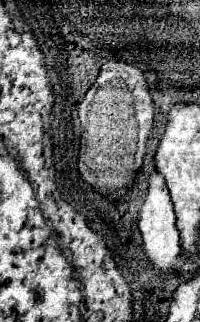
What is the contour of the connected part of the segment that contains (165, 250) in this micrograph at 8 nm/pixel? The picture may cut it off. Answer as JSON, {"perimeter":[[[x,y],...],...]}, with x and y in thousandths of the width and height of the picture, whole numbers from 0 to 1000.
{"perimeter":[[[785,525],[755,531],[735,568],[745,568],[745,581],[735,581],[735,606],[715,618],[705,655],[695,655],[685,699],[695,699],[695,717],[715,730],[715,767],[735,780],[745,811],[765,817],[765,829],[785,842],[805,842],[815,854],[835,854],[875,829],[875,811],[885,811],[885,798],[905,786],[895,724],[885,724],[885,705],[875,705],[865,630],[855,630],[855,612],[845,612],[845,587],[825,575],[825,556],[805,550],[805,537]]]}

